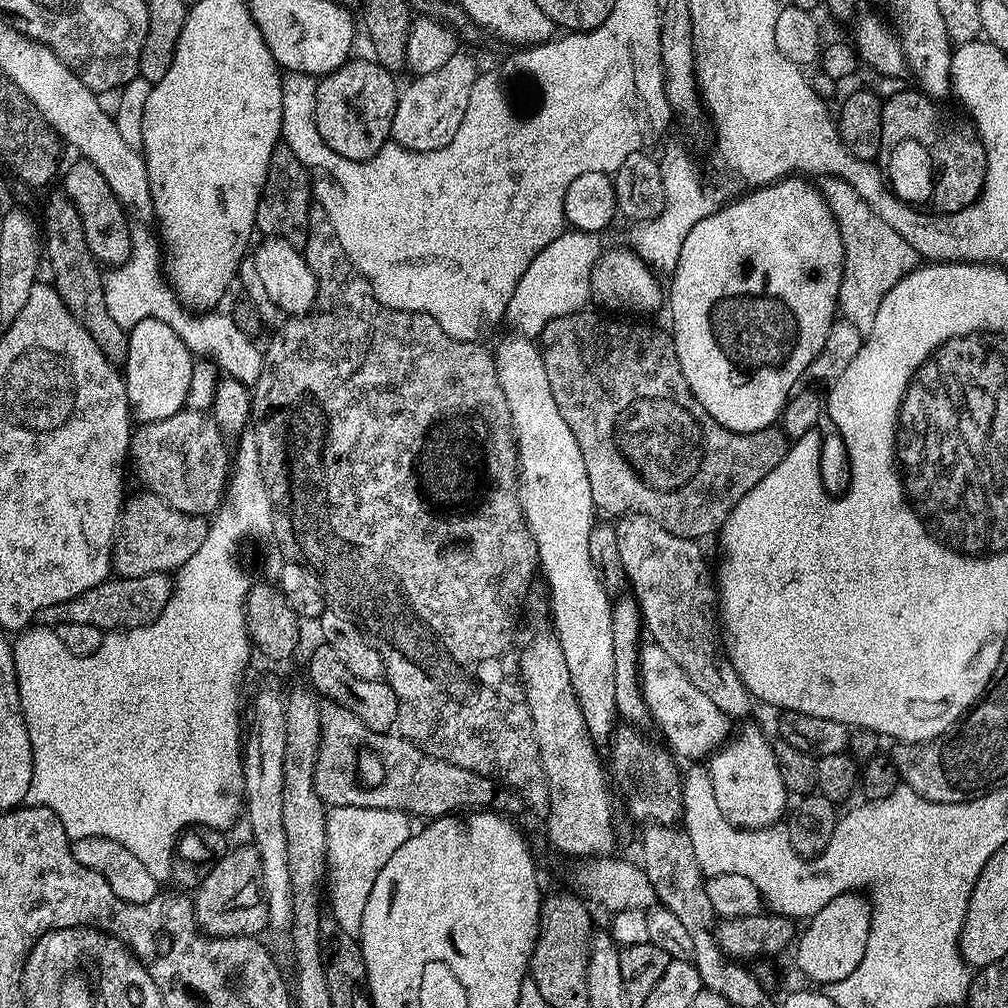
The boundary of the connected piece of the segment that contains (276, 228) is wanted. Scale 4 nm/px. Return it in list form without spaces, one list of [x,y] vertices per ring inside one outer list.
[[[288,144],[276,145],[271,155],[271,166],[267,170],[267,180],[263,194],[259,196],[256,211],[256,228],[265,237],[281,237],[295,248],[303,249],[308,233],[309,210],[312,207],[311,176],[302,162],[290,150]]]

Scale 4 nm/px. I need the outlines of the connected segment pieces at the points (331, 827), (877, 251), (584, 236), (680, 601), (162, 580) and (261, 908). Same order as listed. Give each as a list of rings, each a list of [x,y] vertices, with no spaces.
[[[370,807],[328,808],[326,834],[328,858],[328,895],[330,894],[330,914],[335,918],[343,932],[358,938],[361,930],[363,911],[373,890],[378,874],[386,866],[394,851],[408,841],[412,833],[411,819],[405,812],[378,810]]]
[[[828,178],[823,181],[822,191],[824,200],[838,222],[844,247],[838,312],[843,319],[858,326],[860,332],[867,334],[872,331],[882,298],[906,273],[917,267],[918,257],[914,246],[910,246],[910,242],[906,242],[906,238],[900,237],[897,232],[890,230],[890,226],[886,226],[882,218],[878,218],[878,214],[860,197],[858,190],[854,190],[854,186],[850,186],[845,180]]]
[[[566,230],[546,250],[542,250],[530,262],[526,274],[518,282],[508,303],[507,323],[512,323],[517,333],[529,338],[539,337],[545,324],[555,316],[579,312],[589,303],[592,290],[592,267],[602,255],[599,235],[590,232]]]
[[[637,512],[619,517],[615,525],[624,575],[640,603],[642,624],[647,635],[648,632],[652,635],[649,636],[651,643],[662,646],[662,650],[682,666],[682,674],[686,674],[718,710],[730,718],[750,715],[754,697],[722,651],[713,613],[712,616],[708,613],[708,603],[714,600],[714,580],[708,577],[701,545],[670,534],[670,530]]]
[[[151,572],[148,575],[113,577],[92,586],[90,590],[78,595],[76,598],[68,599],[57,605],[46,606],[43,610],[38,610],[35,621],[43,627],[56,627],[67,623],[85,623],[86,626],[96,626],[100,631],[128,631],[140,625],[148,625],[158,619],[164,608],[172,597],[174,587],[173,579],[165,572]]]
[[[255,846],[233,847],[206,874],[194,892],[196,924],[205,936],[259,937],[268,926],[268,907],[262,886],[262,858]]]

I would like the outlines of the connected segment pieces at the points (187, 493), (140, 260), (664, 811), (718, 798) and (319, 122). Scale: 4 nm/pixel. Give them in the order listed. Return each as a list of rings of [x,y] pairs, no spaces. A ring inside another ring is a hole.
[[[182,410],[170,418],[143,424],[132,434],[130,464],[136,467],[140,480],[147,491],[161,496],[170,506],[191,516],[211,517],[223,505],[224,494],[230,479],[230,444],[216,421],[207,411]]]
[[[144,222],[131,225],[130,258],[109,267],[103,273],[106,305],[111,317],[127,330],[138,326],[138,322],[143,320],[166,322],[166,326],[175,328],[178,338],[186,342],[193,357],[207,358],[231,379],[255,386],[265,366],[261,345],[259,348],[253,337],[242,334],[231,315],[224,313],[223,316],[220,310],[199,313],[184,307],[184,303],[176,297],[175,290],[166,279],[165,269],[162,267],[161,241],[148,227]]]
[[[620,726],[615,729],[611,737],[612,744],[612,768],[610,764],[610,776],[620,787],[620,792],[624,795],[624,804],[628,807],[628,812],[636,820],[651,822],[653,824],[672,824],[681,815],[682,805],[680,803],[680,790],[682,787],[681,769],[676,769],[677,761],[673,753],[667,747],[655,748],[644,736],[639,736],[637,729],[632,726]]]
[[[748,724],[744,732],[738,732],[707,757],[706,767],[714,786],[714,802],[718,802],[718,810],[735,828],[779,825],[789,807],[790,793],[782,782],[782,774],[778,774],[778,762],[772,753],[769,737],[764,737],[756,724]]]
[[[349,59],[348,63],[342,65],[337,72],[331,72],[328,76],[319,77],[316,86],[316,125],[318,134],[342,158],[351,160],[369,160],[382,150],[384,144],[389,143],[392,134],[392,119],[396,109],[396,98],[398,87],[394,81],[393,73],[387,72],[384,67],[376,63],[375,59],[356,60]]]

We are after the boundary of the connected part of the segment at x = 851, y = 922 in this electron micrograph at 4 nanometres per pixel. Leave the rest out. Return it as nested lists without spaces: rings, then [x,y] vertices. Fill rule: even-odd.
[[[845,894],[834,898],[834,902],[826,902],[822,910],[812,913],[807,921],[808,929],[805,932],[803,929],[795,941],[794,953],[801,974],[813,980],[816,986],[842,982],[842,978],[854,974],[854,970],[858,970],[858,962],[862,962],[862,954],[866,954],[871,921],[872,905],[867,895]]]

